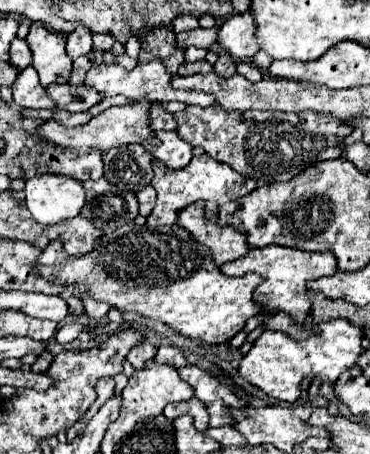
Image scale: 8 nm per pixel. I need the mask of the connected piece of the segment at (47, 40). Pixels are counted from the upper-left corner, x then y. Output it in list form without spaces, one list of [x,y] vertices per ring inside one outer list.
[[[32,24],[30,34],[26,38],[42,86],[50,86],[54,82],[68,82],[72,72],[72,58],[66,54],[66,36],[50,30],[42,24]]]

